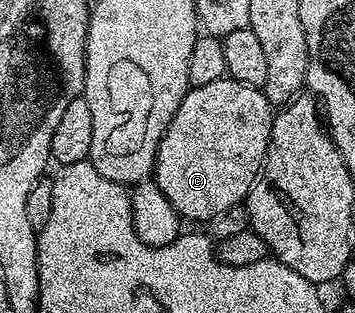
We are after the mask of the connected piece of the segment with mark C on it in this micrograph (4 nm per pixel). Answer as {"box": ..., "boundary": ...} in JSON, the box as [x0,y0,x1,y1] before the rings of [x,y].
{"box":[153,78,273,222],"boundary":[[[229,78],[190,88],[180,102],[180,110],[172,114],[172,122],[168,122],[168,130],[164,130],[160,138],[154,159],[153,184],[161,190],[164,198],[168,198],[168,202],[172,202],[179,217],[185,219],[187,216],[190,220],[208,222],[224,210],[239,207],[262,170],[273,121],[272,105],[260,88]]]}

